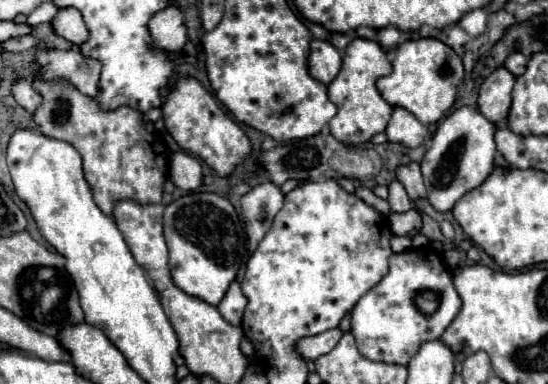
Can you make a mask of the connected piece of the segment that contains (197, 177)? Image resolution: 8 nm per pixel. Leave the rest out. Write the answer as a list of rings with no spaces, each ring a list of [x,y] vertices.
[[[175,152],[171,156],[171,162],[169,162],[169,180],[185,190],[185,192],[191,192],[191,190],[197,190],[201,186],[201,164],[195,156],[191,154],[185,154],[185,152]]]

